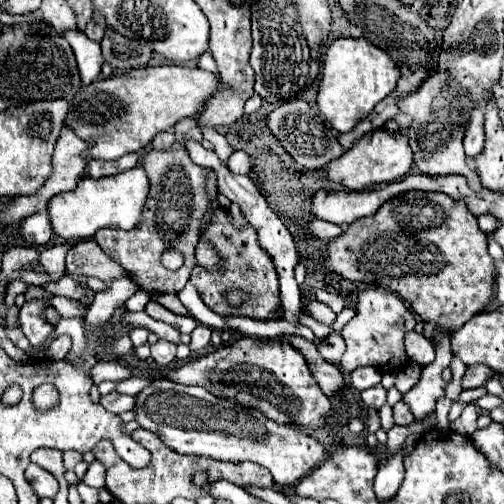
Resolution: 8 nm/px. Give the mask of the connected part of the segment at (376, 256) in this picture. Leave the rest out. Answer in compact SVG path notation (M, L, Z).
M409 190L387 200L373 216L355 220L337 240L327 242L325 268L349 282L375 284L399 294L425 324L423 336L427 340L437 332L455 332L493 300L495 264L487 252L487 236L479 230L477 218L469 212L465 202L451 200L439 192Z

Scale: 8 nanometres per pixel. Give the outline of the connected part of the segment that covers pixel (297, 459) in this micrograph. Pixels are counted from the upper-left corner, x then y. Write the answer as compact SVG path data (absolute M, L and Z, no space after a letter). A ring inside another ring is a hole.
M155 380L137 394L137 422L155 432L169 448L181 454L209 456L229 462L255 462L269 468L277 486L295 486L325 458L325 448L293 424L277 424L253 408L221 400L199 386L183 386L171 380Z

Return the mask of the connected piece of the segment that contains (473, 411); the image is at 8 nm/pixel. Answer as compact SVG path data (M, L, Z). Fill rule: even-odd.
M473 404L465 406L463 414L455 422L451 422L451 430L463 436L471 436L477 430L477 408Z

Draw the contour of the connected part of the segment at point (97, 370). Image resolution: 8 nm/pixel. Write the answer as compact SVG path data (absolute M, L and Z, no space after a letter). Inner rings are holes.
M99 360L93 368L91 368L91 376L93 382L99 384L103 380L111 380L111 382L119 382L119 380L127 380L133 376L131 366L119 362L119 360Z

